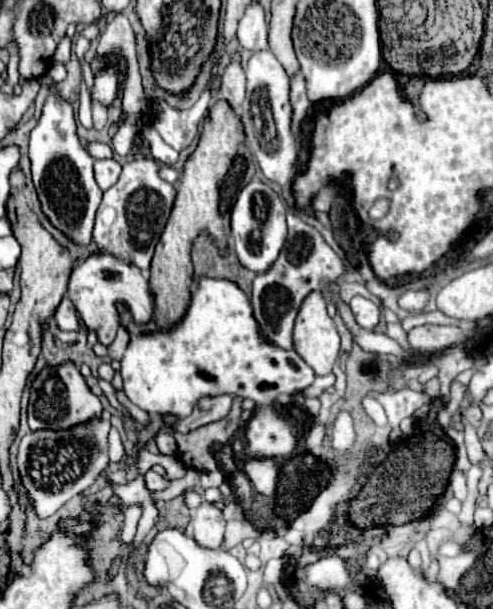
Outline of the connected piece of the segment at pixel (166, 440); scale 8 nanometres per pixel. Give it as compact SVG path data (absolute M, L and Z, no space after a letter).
M160 432L160 434L156 436L156 446L158 446L158 450L160 450L162 454L176 454L176 440L174 440L172 434Z

